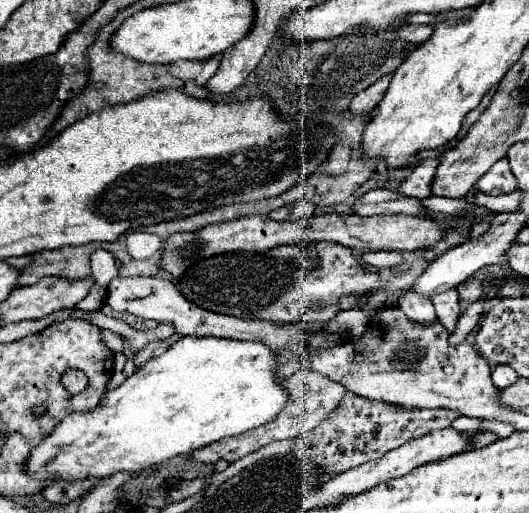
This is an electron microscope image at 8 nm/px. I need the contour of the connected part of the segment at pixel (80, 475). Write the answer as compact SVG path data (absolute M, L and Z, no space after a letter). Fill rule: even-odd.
M180 337L166 353L152 357L130 377L126 377L120 387L106 391L104 403L98 403L86 413L66 415L52 429L52 433L30 451L24 467L34 479L40 481L110 477L118 471L142 471L172 457L188 455L224 437L260 427L274 419L290 399L274 375L276 365L276 353L258 341L242 343L236 339L218 337Z

